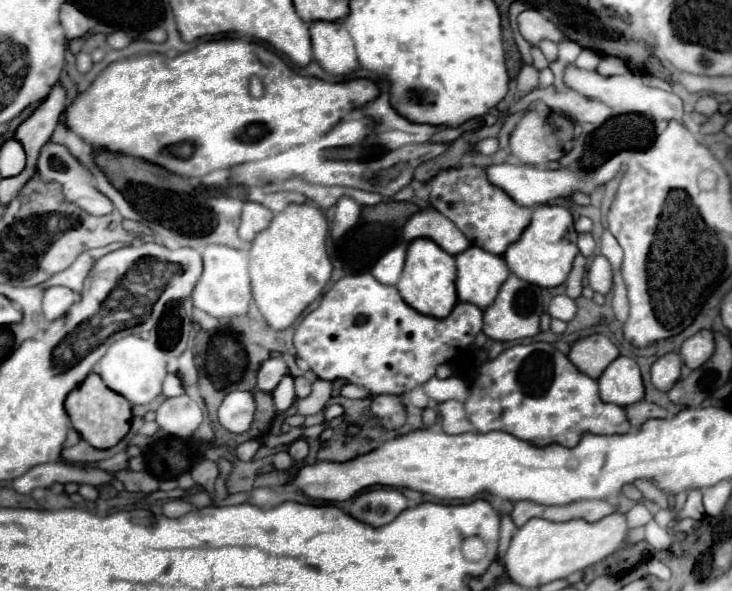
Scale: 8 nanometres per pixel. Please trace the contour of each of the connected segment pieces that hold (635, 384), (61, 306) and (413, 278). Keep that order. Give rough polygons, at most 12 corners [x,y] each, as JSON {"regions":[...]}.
{"regions":[[[619,355],[597,379],[605,403],[643,399],[639,365]],[[49,287],[43,295],[43,313],[49,321],[77,301],[67,287]],[[431,239],[407,245],[397,283],[405,303],[447,317],[457,303],[455,259]]]}

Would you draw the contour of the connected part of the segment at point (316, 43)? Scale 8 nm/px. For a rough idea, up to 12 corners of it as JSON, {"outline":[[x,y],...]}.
{"outline":[[341,21],[307,23],[313,57],[331,75],[357,67]]}

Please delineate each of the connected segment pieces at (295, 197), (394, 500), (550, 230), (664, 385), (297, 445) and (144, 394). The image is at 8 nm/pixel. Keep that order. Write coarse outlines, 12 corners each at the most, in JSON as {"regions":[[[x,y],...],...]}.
{"regions":[[[289,191],[269,193],[263,205],[275,213],[287,203],[303,203],[301,193]],[[397,489],[355,497],[349,513],[373,527],[391,523],[407,499]],[[537,205],[503,259],[519,279],[549,289],[579,249],[573,215]],[[679,353],[651,365],[651,381],[667,391],[681,373]],[[297,439],[289,445],[289,455],[295,461],[307,457],[309,445],[305,439]],[[129,335],[99,361],[99,377],[131,405],[161,395],[155,345]]]}

